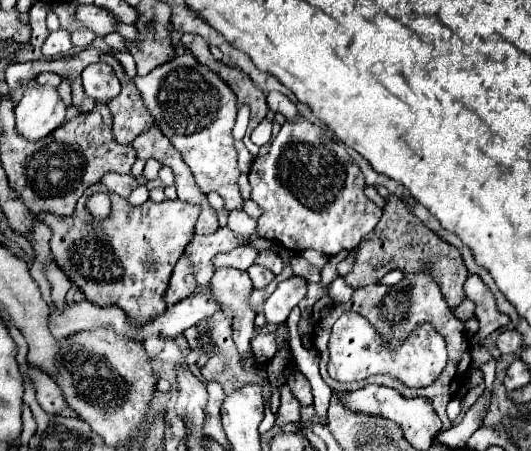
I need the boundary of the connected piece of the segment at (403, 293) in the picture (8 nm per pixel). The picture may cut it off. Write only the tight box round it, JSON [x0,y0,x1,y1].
[313,273,471,427]

